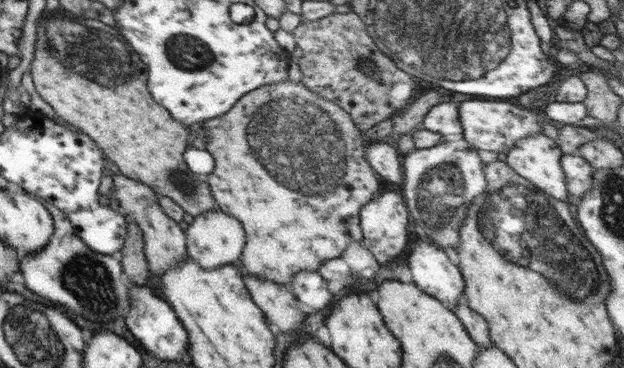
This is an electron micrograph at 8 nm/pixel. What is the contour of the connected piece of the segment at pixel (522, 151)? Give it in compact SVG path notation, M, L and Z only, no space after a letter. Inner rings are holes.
M542 133L527 137L514 144L507 153L506 164L544 191L554 203L567 203L569 192L561 167L563 153L557 142Z

